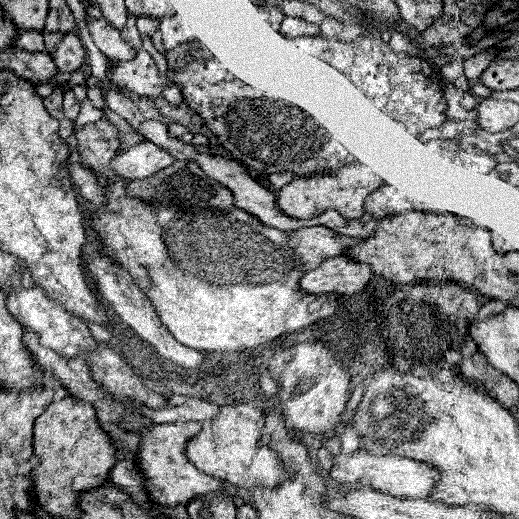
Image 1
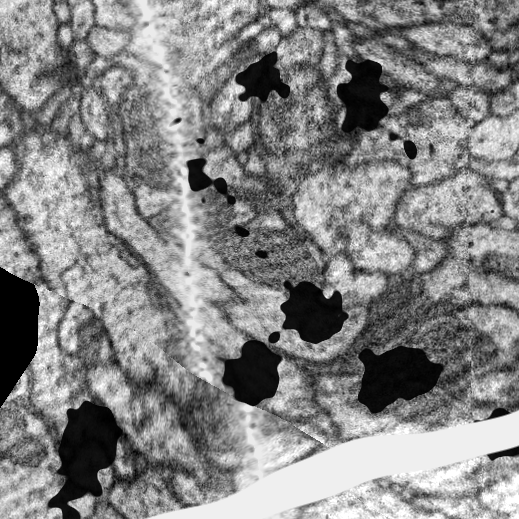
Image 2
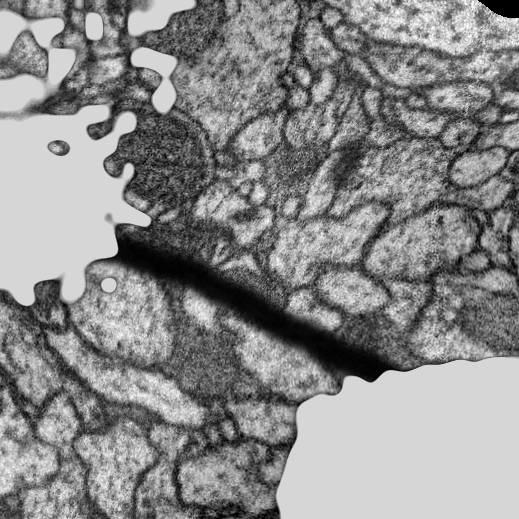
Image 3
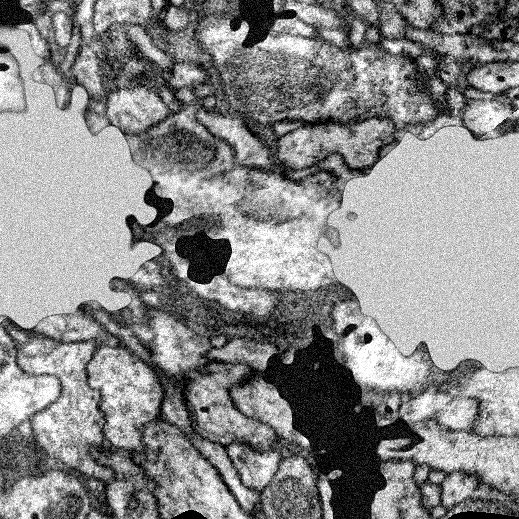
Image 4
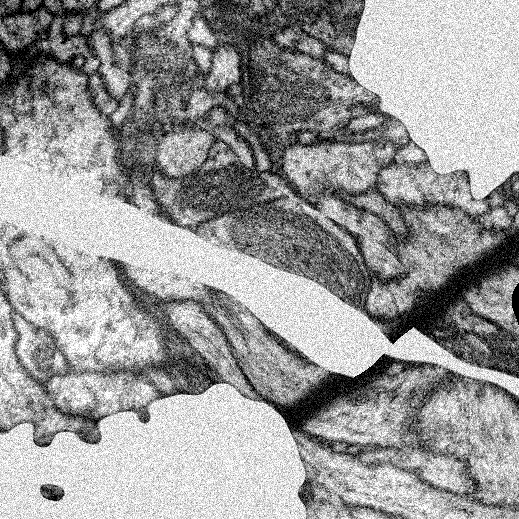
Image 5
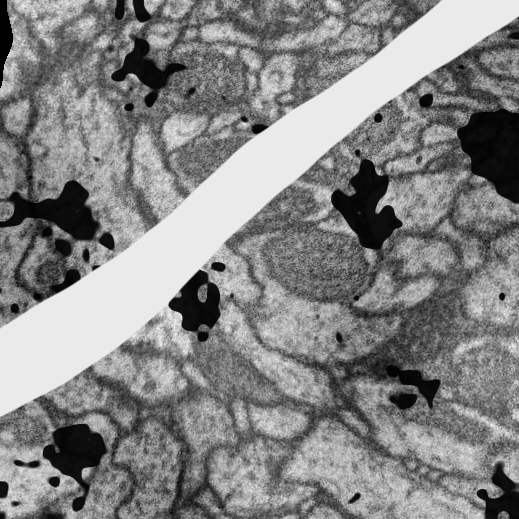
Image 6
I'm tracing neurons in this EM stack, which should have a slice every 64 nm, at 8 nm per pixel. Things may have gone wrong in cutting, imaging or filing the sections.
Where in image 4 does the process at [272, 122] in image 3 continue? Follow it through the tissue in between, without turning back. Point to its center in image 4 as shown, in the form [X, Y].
[187, 74]

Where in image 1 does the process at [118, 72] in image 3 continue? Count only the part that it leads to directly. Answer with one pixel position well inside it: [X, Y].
[71, 54]

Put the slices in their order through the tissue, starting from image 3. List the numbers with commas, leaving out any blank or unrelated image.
3, 2, 6, 5, 4, 1

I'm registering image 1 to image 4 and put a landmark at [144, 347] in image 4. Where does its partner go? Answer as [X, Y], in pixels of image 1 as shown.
[101, 405]

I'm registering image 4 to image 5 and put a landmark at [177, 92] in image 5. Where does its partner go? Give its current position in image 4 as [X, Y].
[148, 93]

